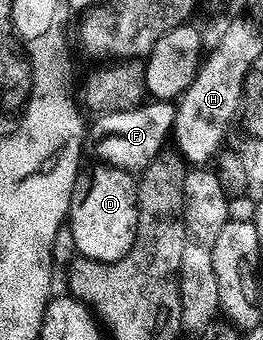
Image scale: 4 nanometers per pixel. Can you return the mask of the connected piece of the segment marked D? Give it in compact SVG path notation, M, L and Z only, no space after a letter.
M98 165L91 173L79 172L74 183L68 224L78 253L89 261L112 263L124 259L134 246L138 227L138 182L135 174L124 169Z

